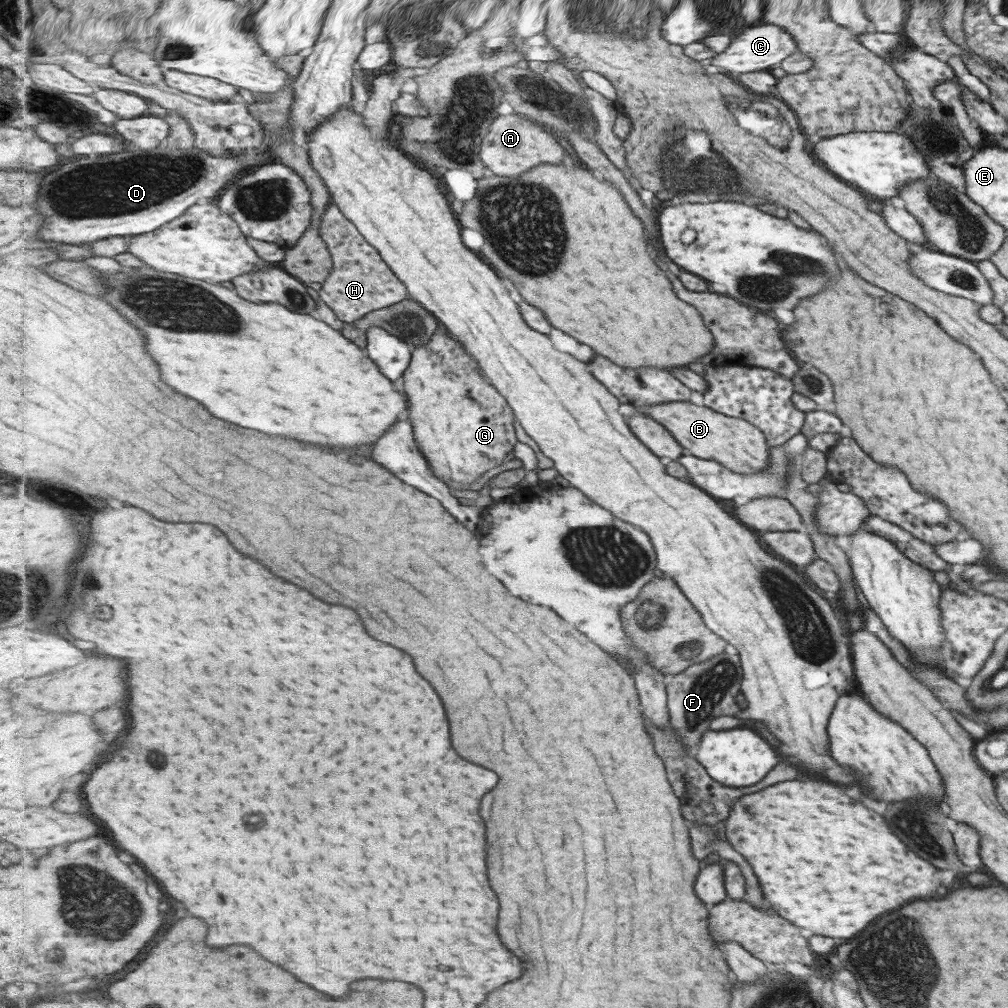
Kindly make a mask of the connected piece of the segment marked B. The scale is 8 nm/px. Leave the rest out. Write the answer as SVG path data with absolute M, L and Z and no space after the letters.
M670 402L643 407L643 413L655 416L665 428L671 428L671 434L683 444L685 452L691 456L715 461L727 470L742 475L765 471L769 467L769 446L765 434L748 424L746 420L725 416L706 406L697 406L691 402Z

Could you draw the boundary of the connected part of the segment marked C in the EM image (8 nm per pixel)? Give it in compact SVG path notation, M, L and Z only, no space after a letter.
M758 23L747 26L741 34L732 39L723 52L711 57L708 63L713 70L734 77L747 72L771 70L773 64L781 63L795 50L795 43L785 28L781 28L779 25Z

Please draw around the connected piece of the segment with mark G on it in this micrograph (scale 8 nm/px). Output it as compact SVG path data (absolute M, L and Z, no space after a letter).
M438 329L427 342L426 345L420 345L415 347L413 356L409 365L409 368L405 371L404 378L404 390L408 399L409 418L411 418L410 424L414 426L414 434L421 452L425 455L425 458L429 461L430 469L434 472L435 476L438 476L443 482L446 482L448 486L458 495L467 494L467 488L477 482L485 472L501 466L505 461L505 454L509 454L515 444L517 444L517 436L515 436L515 420L516 414L508 403L508 400L495 388L495 385L481 374L479 371L479 361L471 355L468 350L459 343L453 336L448 334L444 329Z

